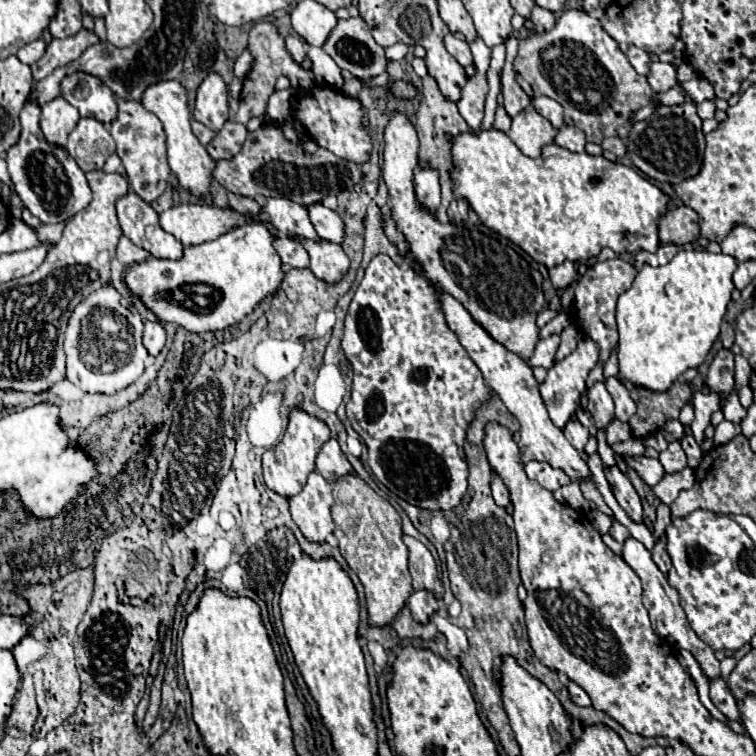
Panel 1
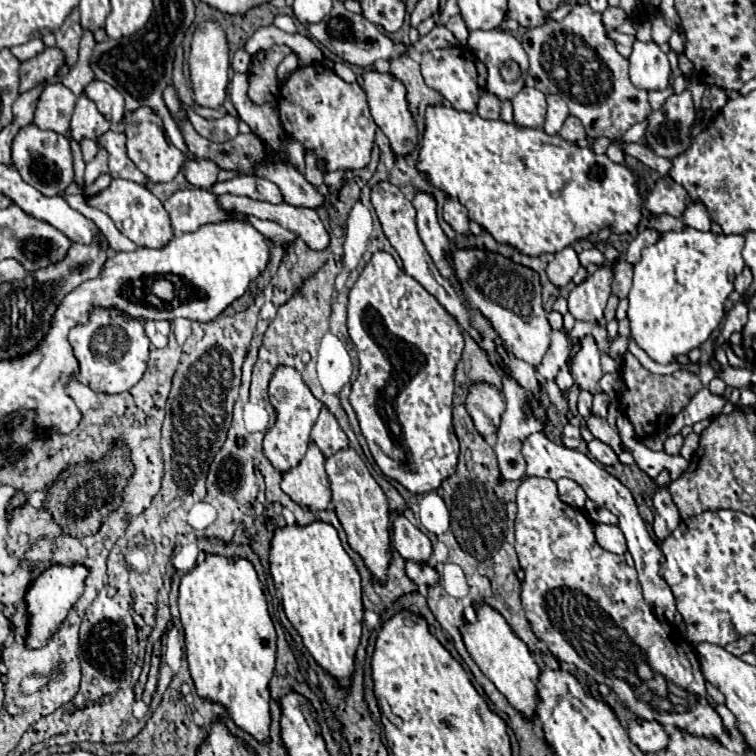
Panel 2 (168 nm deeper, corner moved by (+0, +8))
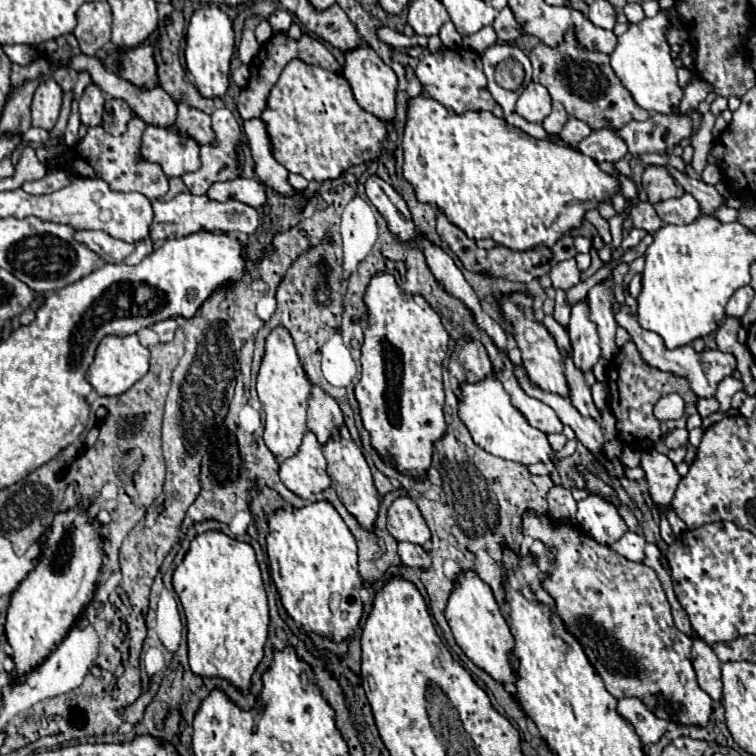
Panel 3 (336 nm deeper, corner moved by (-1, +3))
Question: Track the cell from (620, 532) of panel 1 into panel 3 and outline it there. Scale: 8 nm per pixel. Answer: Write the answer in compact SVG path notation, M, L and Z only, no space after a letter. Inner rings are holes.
M589 495L587 499L579 501L577 507L579 529L599 543L609 545L627 531L627 525L619 517L615 505L597 495Z

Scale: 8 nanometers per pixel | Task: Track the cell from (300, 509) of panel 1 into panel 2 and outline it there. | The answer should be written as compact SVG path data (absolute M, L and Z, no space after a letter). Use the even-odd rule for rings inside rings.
M310 442L308 452L300 460L300 464L282 474L282 490L294 502L298 502L300 506L308 506L310 510L326 510L330 506L330 484L328 484L328 474L324 470L324 454L314 442Z

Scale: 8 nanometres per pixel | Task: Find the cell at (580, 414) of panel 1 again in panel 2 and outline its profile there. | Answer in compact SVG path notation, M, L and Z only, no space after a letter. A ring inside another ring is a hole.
M560 370L556 377L556 382L559 388L562 389L565 397L567 397L570 393L570 388L574 384L570 371Z

